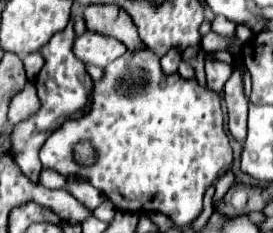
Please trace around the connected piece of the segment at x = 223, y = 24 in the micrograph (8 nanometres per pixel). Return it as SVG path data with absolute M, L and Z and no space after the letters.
M214 17L212 31L222 35L222 37L226 37L226 39L236 39L236 23L232 23L226 17Z

